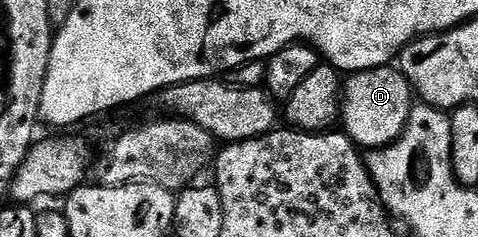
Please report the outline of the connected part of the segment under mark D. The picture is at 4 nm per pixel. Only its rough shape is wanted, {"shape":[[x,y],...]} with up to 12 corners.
{"shape":[[398,67],[353,72],[341,128],[360,149],[405,130],[412,86]]}

